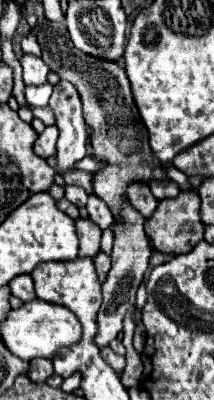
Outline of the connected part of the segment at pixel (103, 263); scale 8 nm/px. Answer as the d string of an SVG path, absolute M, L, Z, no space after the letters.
M98 252L98 256L94 258L94 266L96 266L96 272L98 272L98 278L100 282L104 282L108 270L110 270L110 256L104 254L104 252Z

